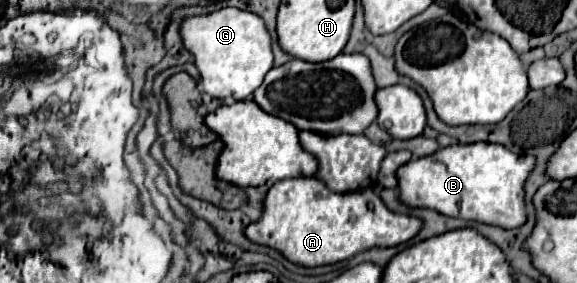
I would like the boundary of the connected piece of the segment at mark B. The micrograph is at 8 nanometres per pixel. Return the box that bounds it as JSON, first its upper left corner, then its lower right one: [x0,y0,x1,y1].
[398,143,534,229]

